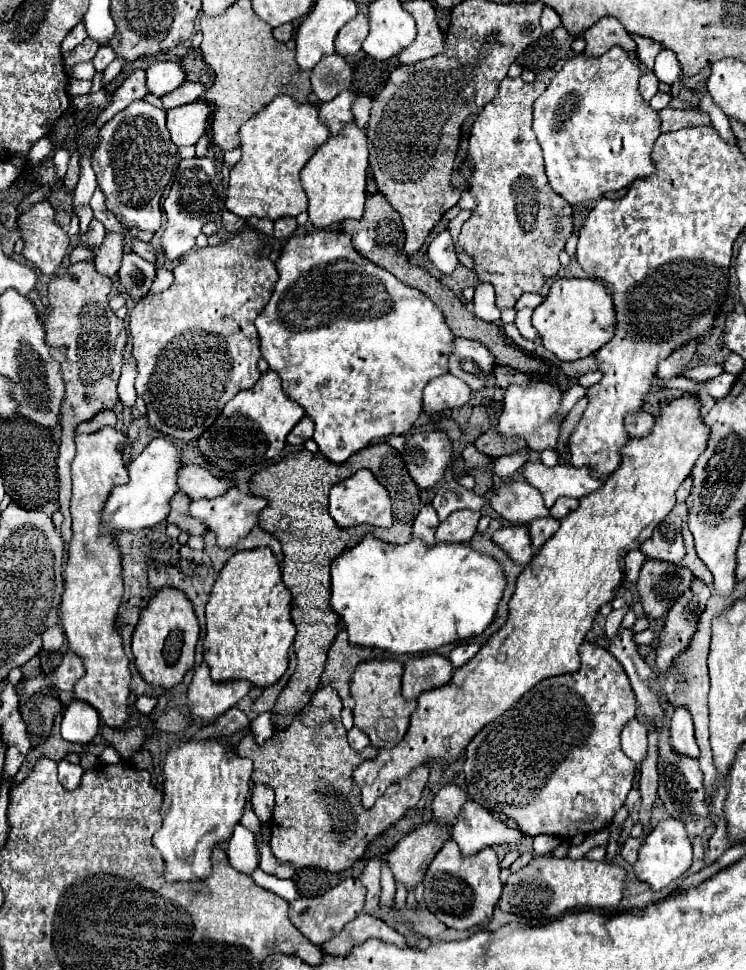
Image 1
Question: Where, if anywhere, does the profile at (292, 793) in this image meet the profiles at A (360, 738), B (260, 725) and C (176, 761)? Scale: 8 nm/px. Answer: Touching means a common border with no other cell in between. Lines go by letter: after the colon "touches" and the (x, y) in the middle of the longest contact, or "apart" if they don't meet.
A: touches (352, 747)
B: touches (258, 741)
C: touches (249, 759)

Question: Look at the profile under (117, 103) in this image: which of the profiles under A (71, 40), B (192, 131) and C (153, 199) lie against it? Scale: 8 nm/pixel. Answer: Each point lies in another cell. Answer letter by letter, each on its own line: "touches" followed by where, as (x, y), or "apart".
A: apart
B: apart
C: touches (121, 110)

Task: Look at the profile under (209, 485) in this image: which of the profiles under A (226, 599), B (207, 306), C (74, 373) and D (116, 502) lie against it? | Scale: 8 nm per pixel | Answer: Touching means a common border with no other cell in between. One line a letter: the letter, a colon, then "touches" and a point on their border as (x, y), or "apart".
A: apart
B: apart
C: apart
D: touches (176, 479)

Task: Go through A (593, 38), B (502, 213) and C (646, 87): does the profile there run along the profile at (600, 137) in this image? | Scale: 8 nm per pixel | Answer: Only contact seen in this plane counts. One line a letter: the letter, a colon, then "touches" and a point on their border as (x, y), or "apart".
A: touches (606, 51)
B: touches (542, 154)
C: touches (639, 92)

